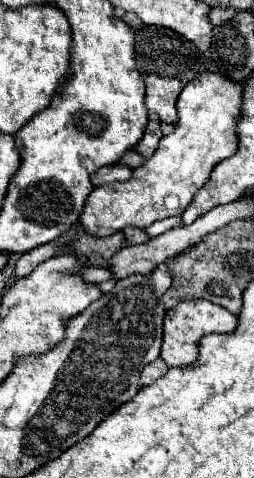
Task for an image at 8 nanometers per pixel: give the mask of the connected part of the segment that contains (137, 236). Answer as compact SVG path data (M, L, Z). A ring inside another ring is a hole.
M124 228L122 232L124 232L128 244L142 244L142 242L148 242L146 232L140 230L140 228Z

